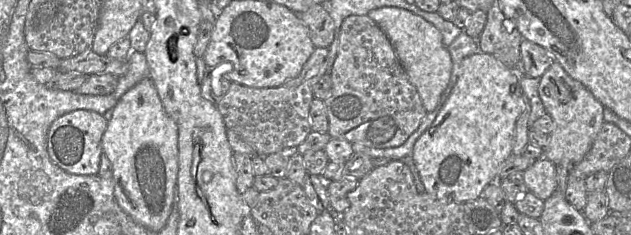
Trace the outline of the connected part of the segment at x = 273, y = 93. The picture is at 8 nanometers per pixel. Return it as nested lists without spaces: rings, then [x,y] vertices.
[[[315,47],[300,73],[277,87],[256,88],[231,82],[226,94],[216,103],[226,129],[231,129],[241,140],[252,146],[258,156],[265,157],[286,147],[297,147],[312,131],[309,109],[314,98],[313,86],[327,72],[328,52],[329,49],[327,47]]]

